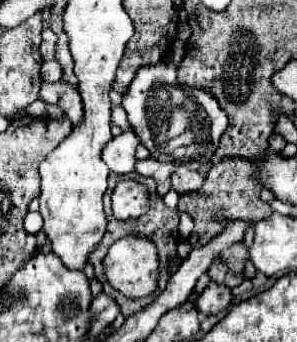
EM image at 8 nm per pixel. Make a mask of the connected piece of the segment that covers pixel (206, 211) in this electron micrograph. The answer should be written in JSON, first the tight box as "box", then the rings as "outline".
{"box":[179,159,273,245],"outline":[[[233,159],[231,167],[227,167],[225,171],[219,169],[211,169],[207,173],[205,185],[197,191],[197,193],[185,193],[179,197],[179,209],[189,213],[195,221],[195,229],[189,237],[189,243],[195,245],[195,237],[199,241],[209,241],[213,235],[217,235],[225,223],[235,221],[235,219],[249,219],[249,221],[261,221],[265,217],[269,217],[273,213],[269,203],[263,203],[259,199],[261,193],[261,183],[257,179],[257,167],[253,165],[249,169],[247,159]]]}

